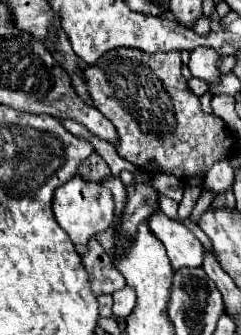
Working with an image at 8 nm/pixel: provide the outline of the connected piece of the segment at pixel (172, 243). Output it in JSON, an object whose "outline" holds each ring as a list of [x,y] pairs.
{"outline":[[[157,211],[149,217],[149,231],[165,245],[173,269],[201,267],[203,245],[183,223]]]}

